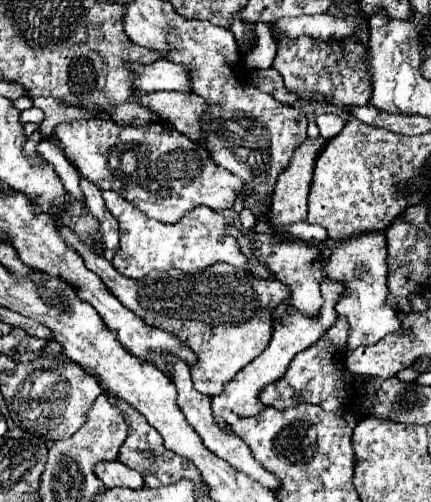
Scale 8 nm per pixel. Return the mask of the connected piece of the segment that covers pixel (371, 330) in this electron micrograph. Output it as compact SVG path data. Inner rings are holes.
M380 232L364 234L356 240L340 242L332 248L330 256L330 278L346 284L346 296L338 300L336 312L344 316L350 326L346 350L354 350L358 346L376 344L384 334L400 334L400 318L396 310L388 304L388 266L386 266L386 238Z

